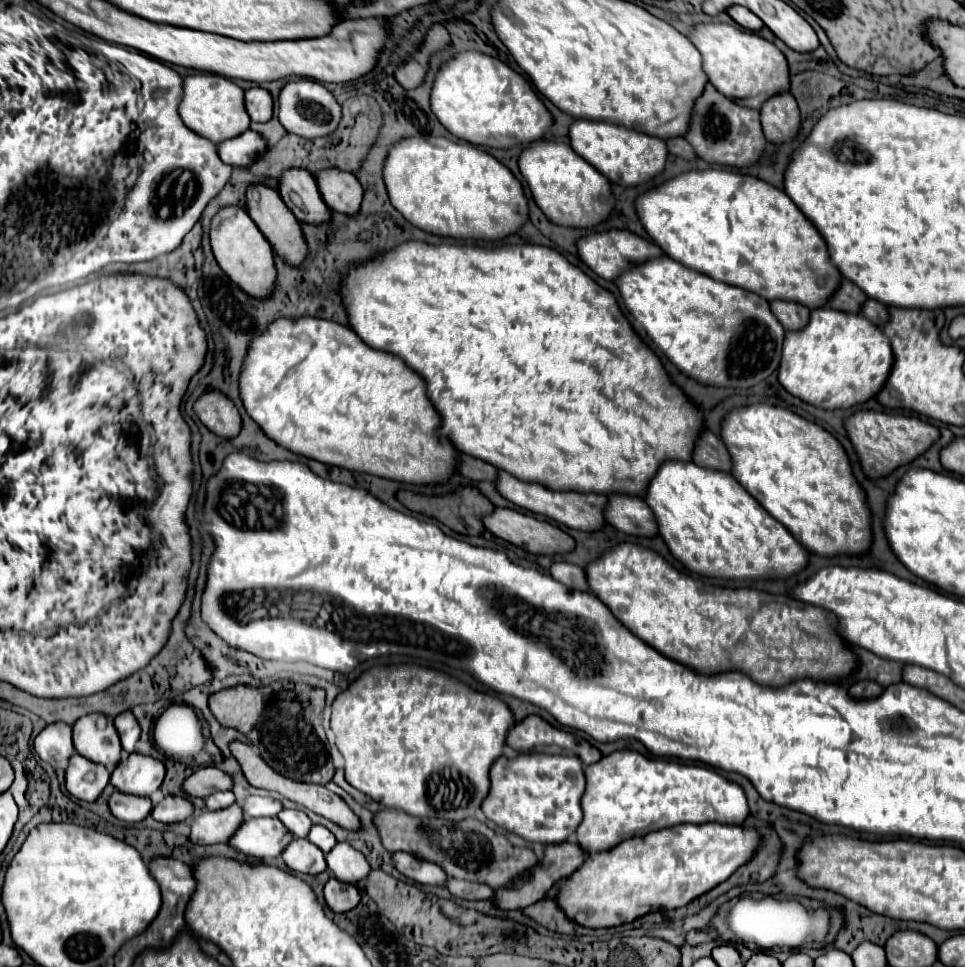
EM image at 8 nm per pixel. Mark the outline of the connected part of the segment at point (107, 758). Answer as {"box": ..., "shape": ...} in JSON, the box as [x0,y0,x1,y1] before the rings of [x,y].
{"box":[73,714,121,770],"shape":[[[87,714],[73,724],[73,746],[81,756],[113,770],[121,760],[119,736],[111,720],[107,728],[97,728],[95,720],[97,714]]]}

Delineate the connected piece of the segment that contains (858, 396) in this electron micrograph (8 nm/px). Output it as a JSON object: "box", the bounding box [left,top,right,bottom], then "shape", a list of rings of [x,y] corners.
{"box":[779,308,893,408],"shape":[[[819,308],[811,312],[809,324],[799,332],[787,332],[783,358],[779,366],[779,382],[803,402],[825,408],[853,408],[867,402],[883,388],[893,364],[893,352],[887,336],[865,316]]]}

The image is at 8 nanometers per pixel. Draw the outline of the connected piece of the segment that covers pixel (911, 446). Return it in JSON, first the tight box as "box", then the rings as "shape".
{"box":[845,410,941,478],"shape":[[[863,410],[845,420],[845,428],[849,434],[849,440],[853,442],[857,454],[861,456],[861,464],[867,476],[871,478],[885,478],[889,476],[895,468],[905,466],[925,454],[933,442],[941,436],[939,428],[921,422],[919,418],[913,416],[893,416],[885,412],[873,412],[873,410]]]}

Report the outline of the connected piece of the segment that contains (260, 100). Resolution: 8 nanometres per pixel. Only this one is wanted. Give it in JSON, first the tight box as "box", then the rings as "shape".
{"box":[245,88,273,122],"shape":[[[263,88],[245,90],[245,106],[253,122],[269,122],[273,116],[273,96]]]}

